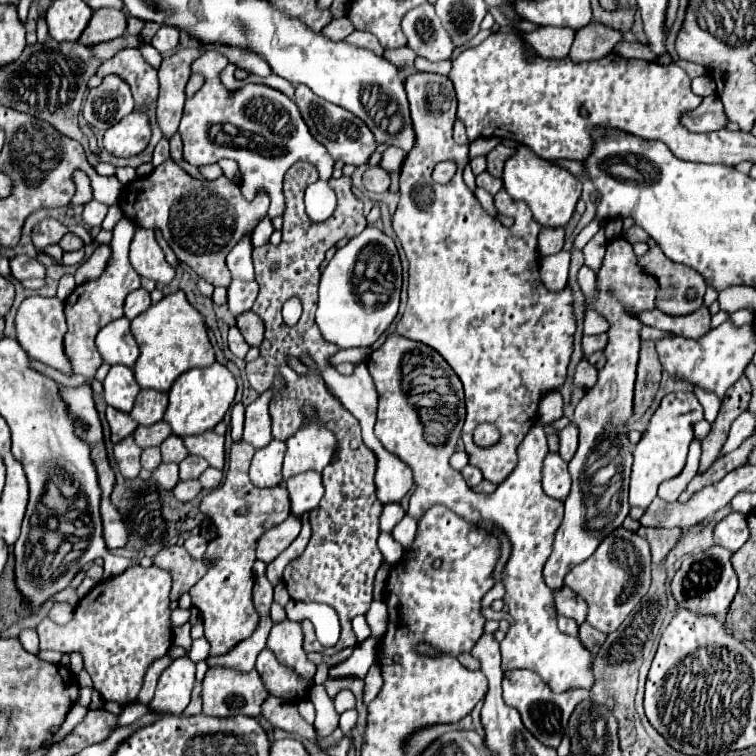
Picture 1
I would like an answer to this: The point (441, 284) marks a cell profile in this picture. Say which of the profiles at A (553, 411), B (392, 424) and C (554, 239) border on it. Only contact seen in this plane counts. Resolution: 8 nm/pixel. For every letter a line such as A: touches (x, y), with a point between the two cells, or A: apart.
A: touches (540, 397)
B: touches (448, 364)
C: touches (537, 239)

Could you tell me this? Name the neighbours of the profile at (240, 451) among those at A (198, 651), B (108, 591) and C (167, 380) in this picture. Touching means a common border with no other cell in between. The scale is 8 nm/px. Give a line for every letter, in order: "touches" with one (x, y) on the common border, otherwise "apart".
A: touches (209, 644)
B: apart
C: apart

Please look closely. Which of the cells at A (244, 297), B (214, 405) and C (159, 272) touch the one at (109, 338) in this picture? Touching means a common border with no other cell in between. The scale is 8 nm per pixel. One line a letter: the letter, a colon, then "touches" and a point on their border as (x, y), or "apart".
A: apart
B: apart
C: apart

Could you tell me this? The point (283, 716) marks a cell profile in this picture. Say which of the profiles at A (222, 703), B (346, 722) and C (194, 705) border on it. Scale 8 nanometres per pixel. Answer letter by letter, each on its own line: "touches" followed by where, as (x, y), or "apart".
A: touches (262, 703)
B: apart
C: apart

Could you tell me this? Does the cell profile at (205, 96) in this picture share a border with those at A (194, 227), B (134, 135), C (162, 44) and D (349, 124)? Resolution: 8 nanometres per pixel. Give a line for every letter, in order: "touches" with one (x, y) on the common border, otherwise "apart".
A: touches (254, 196)
B: apart
C: apart
D: touches (310, 132)

